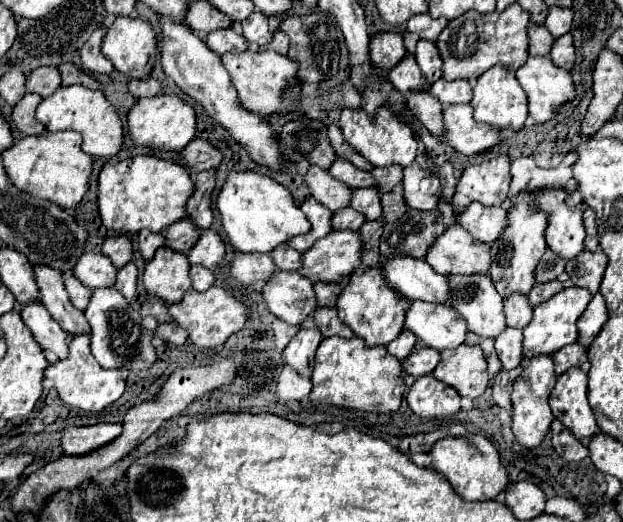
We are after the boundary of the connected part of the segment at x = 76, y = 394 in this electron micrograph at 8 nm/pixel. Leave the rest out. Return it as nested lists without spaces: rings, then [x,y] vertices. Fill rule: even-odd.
[[[76,334],[70,338],[68,344],[68,356],[64,360],[58,360],[54,366],[48,366],[44,370],[44,378],[52,380],[58,396],[64,404],[86,410],[86,412],[100,412],[106,406],[110,406],[112,402],[116,402],[122,394],[124,394],[124,386],[126,386],[126,378],[124,372],[120,368],[110,368],[104,370],[102,366],[98,366],[98,362],[92,358],[90,346],[88,346],[88,334]]]

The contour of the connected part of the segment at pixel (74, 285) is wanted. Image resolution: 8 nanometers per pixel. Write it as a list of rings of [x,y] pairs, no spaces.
[[[68,274],[68,278],[66,278],[64,284],[66,284],[66,290],[68,290],[72,306],[78,308],[78,310],[84,310],[88,306],[88,298],[92,296],[92,290],[88,290],[86,286],[82,286],[80,280],[74,278],[74,276],[70,276],[70,274]]]

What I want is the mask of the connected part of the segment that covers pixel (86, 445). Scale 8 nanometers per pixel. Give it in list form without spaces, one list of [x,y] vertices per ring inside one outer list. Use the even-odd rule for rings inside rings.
[[[98,422],[92,426],[68,426],[60,430],[60,446],[64,454],[88,454],[104,442],[112,442],[122,432],[120,424]]]

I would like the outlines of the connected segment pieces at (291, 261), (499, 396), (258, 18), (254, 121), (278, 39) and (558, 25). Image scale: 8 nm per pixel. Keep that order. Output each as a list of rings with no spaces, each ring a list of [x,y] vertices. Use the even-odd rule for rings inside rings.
[[[280,244],[270,252],[272,262],[280,268],[280,270],[298,270],[300,268],[300,252],[296,252],[294,248],[290,248],[288,244]]]
[[[522,366],[514,368],[514,370],[500,370],[494,376],[494,384],[492,384],[492,398],[500,408],[510,410],[512,402],[510,402],[510,392],[512,392],[512,384],[516,380],[516,376],[522,374]]]
[[[252,12],[244,22],[242,22],[242,36],[248,40],[250,48],[264,46],[272,40],[272,32],[268,28],[268,20],[262,12]]]
[[[158,14],[158,26],[162,32],[162,50],[160,50],[160,58],[162,58],[162,70],[164,74],[176,82],[176,86],[188,94],[190,98],[194,98],[196,102],[200,102],[204,106],[204,110],[216,120],[220,122],[226,130],[230,130],[230,134],[242,144],[246,146],[246,150],[250,152],[250,156],[264,166],[270,166],[274,170],[282,168],[282,158],[280,158],[280,150],[278,144],[274,140],[274,132],[272,128],[266,124],[266,120],[262,116],[256,116],[248,110],[244,110],[238,104],[236,98],[236,90],[230,82],[230,76],[226,72],[226,68],[220,62],[220,56],[216,56],[212,50],[208,50],[208,46],[184,24],[176,24],[176,20],[172,20],[170,16]]]
[[[274,32],[274,40],[268,44],[268,48],[278,50],[280,54],[286,54],[286,50],[288,50],[288,36],[284,36],[282,32]]]
[[[552,6],[548,10],[548,16],[546,16],[544,26],[546,26],[546,30],[554,38],[566,34],[570,30],[570,26],[572,26],[572,10],[570,8],[556,8],[556,6]]]

